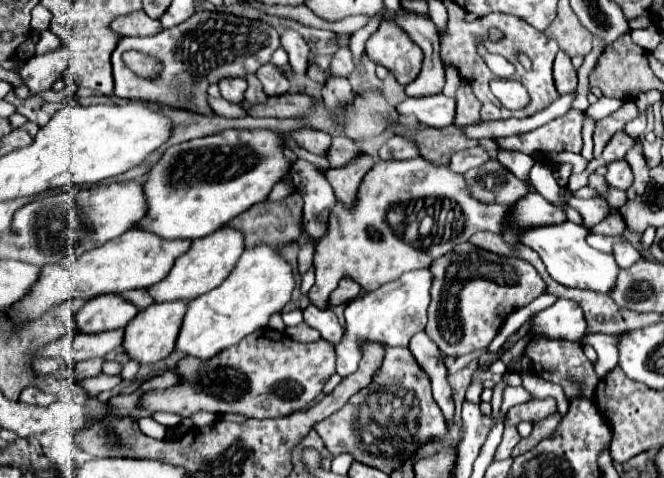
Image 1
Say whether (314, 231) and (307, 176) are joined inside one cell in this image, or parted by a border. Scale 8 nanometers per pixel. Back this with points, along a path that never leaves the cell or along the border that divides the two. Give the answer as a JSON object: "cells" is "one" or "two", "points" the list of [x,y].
{"cells":"one","points":[[321,193]]}

